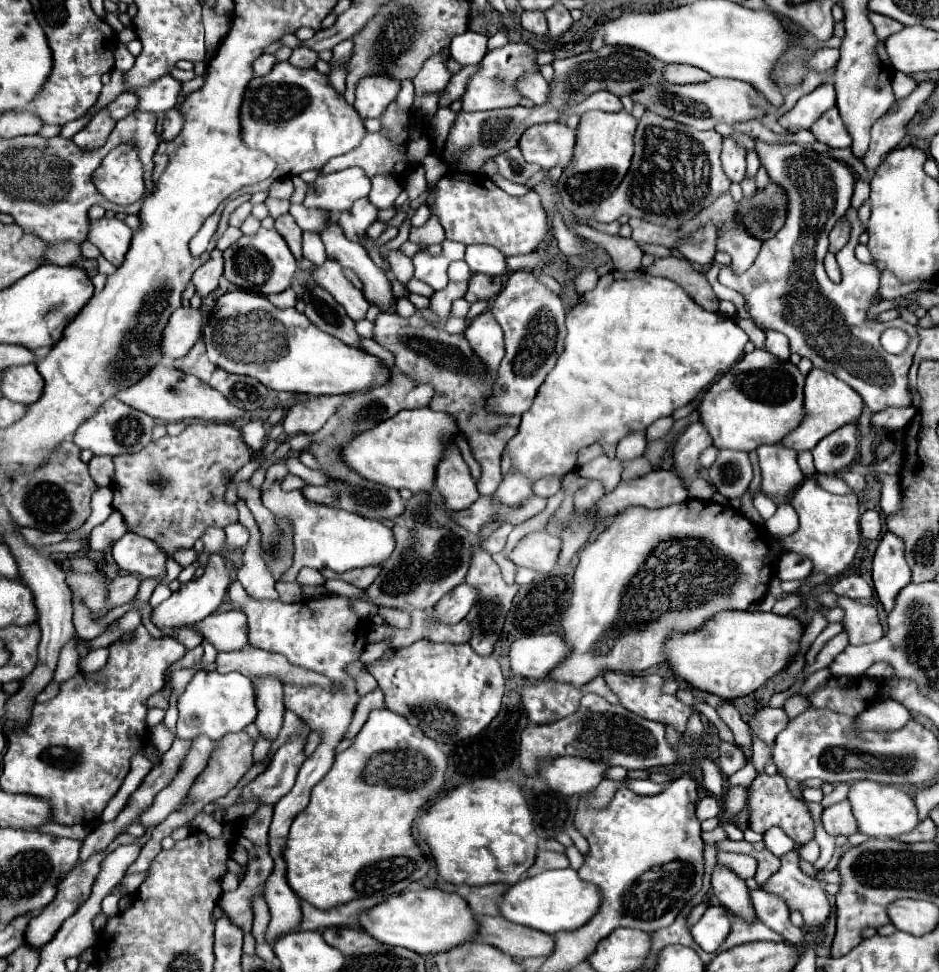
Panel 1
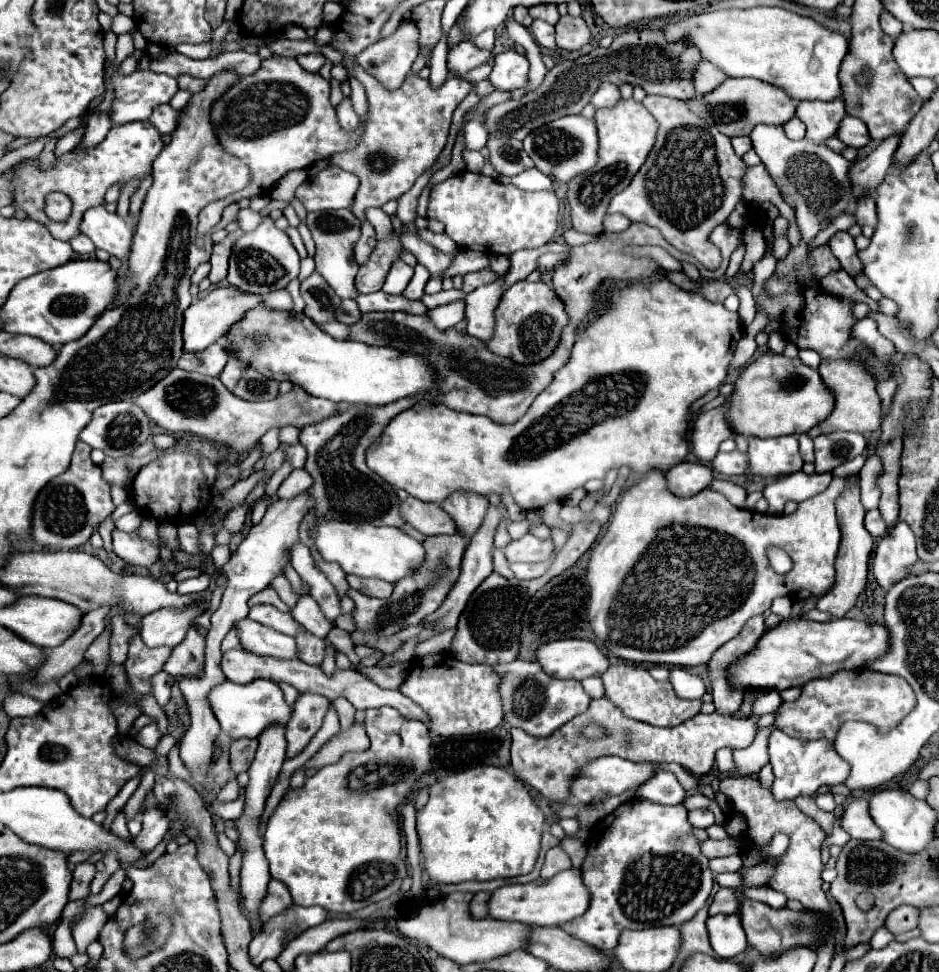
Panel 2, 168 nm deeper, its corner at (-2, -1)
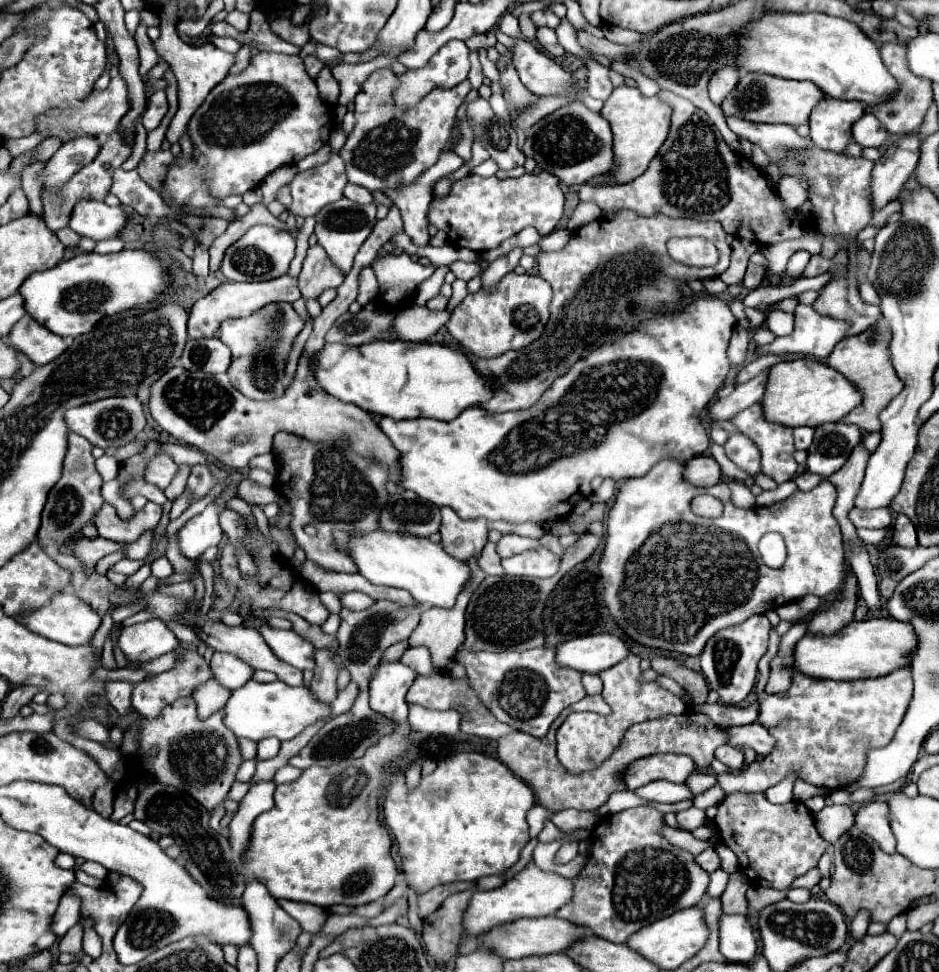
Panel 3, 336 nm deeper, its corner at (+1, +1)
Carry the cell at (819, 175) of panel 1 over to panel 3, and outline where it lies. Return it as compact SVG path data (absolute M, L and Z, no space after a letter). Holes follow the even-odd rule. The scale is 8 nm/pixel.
M725 116L725 120L739 138L747 138L753 144L759 144L775 164L783 158L785 150L801 150L811 146L809 138L801 138L795 128L787 124L757 124L729 116Z

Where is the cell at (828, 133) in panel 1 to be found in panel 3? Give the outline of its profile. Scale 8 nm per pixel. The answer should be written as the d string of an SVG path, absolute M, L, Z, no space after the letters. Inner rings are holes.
M863 114L859 118L857 124L853 124L853 140L857 144L865 146L873 146L873 148L881 148L887 140L889 140L889 132L881 126L881 122L877 122L875 114Z

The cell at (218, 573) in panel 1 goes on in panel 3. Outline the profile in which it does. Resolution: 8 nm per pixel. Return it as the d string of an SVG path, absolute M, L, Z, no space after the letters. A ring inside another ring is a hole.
M157 618L143 624L125 626L117 640L117 646L131 664L151 662L167 652L173 652L177 644L177 636Z

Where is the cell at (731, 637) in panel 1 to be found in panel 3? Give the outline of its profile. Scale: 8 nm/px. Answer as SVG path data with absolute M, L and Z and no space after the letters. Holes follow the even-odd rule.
M873 618L863 622L851 622L841 632L833 636L805 634L795 650L795 670L831 680L859 680L859 678L879 678L891 674L893 670L907 668L917 650L917 634L909 622L899 622L895 618Z

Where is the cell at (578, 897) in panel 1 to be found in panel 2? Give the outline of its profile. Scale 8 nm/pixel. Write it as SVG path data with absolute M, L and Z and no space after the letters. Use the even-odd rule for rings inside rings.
M570 868L558 872L550 880L534 880L530 884L508 884L494 890L492 898L488 900L490 916L496 920L512 920L522 924L536 924L536 926L562 926L576 916L582 916L588 910L590 892L582 882L580 870Z

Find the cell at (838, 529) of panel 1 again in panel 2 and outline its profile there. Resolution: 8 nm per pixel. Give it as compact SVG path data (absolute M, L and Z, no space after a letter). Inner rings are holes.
M650 472L642 482L634 484L632 488L628 488L622 494L620 502L616 504L616 508L612 512L610 526L608 526L606 534L594 546L590 562L588 562L588 570L586 570L586 582L590 586L588 624L596 634L598 646L604 648L604 652L608 656L614 656L614 658L620 658L620 660L626 660L626 662L634 662L634 664L642 664L642 662L648 662L648 664L674 664L674 666L708 664L712 654L722 644L732 640L742 630L742 626L746 624L746 620L750 616L756 616L756 614L762 614L764 610L768 610L776 596L786 596L786 594L790 596L800 588L810 590L814 596L822 596L834 584L834 560L836 560L836 552L838 552L838 546L840 546L840 528L838 528L838 518L836 518L836 498L844 490L848 490L850 484L852 484L852 478L834 478L824 492L800 502L798 510L794 514L790 514L790 516L766 516L766 514L760 514L760 512L750 512L750 510L744 510L744 508L736 508L722 494L710 492L710 490L698 492L692 498L678 498L678 496L668 492L664 472ZM784 538L792 540L792 554L796 554L796 564L788 574L780 576L770 566L768 550L770 550L770 546L782 546Z

